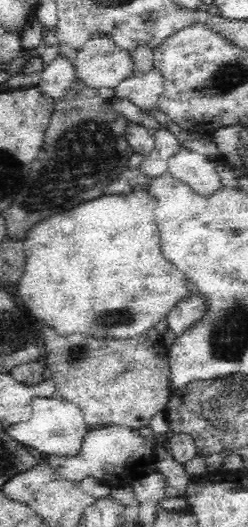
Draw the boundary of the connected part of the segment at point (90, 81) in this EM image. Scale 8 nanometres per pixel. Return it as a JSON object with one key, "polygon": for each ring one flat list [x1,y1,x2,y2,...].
{"polygon":[[93,30,73,58,78,80,98,89,113,87,135,69,132,51,118,45,111,32]]}

